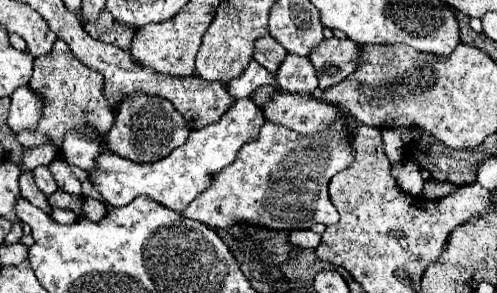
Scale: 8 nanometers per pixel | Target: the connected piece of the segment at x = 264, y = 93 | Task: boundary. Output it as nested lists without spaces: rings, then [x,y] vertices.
[[[272,86],[272,88],[260,88],[260,92],[256,92],[256,96],[250,96],[250,100],[256,104],[256,106],[264,106],[272,96],[274,96],[274,92],[276,92],[278,88],[276,86]]]

